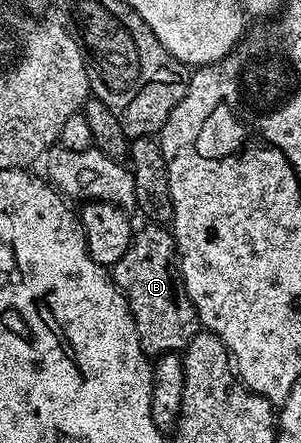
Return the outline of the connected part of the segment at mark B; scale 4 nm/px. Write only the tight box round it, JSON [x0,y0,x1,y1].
[111,222,199,357]

